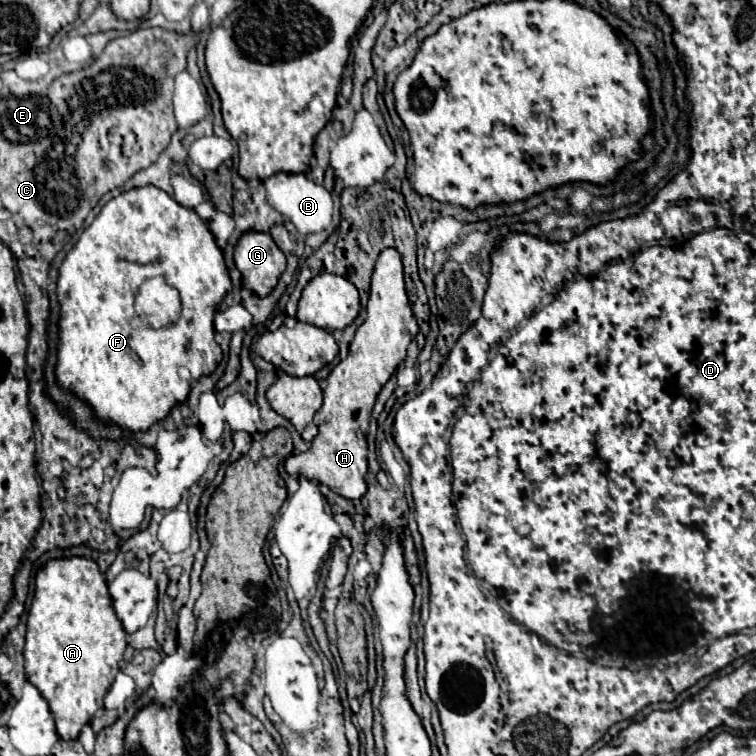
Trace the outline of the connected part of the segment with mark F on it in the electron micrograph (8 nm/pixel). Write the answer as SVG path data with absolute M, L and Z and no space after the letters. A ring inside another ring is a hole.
M144 186L144 188L132 188L128 192L122 192L120 196L112 198L102 210L100 214L94 218L94 222L82 232L80 240L76 242L76 246L68 252L68 256L64 258L62 266L60 266L60 278L58 278L58 300L60 300L60 308L62 308L62 314L60 314L60 346L58 346L58 366L56 366L56 378L58 382L64 386L64 388L70 388L74 390L78 396L82 396L96 412L98 418L106 420L106 422L112 422L112 424L118 424L120 428L124 430L130 430L130 432L138 432L138 430L148 430L154 422L162 420L170 408L174 404L180 404L186 400L188 396L188 390L190 390L190 382L188 380L198 380L200 376L208 374L210 370L214 370L222 358L222 350L218 346L218 342L214 340L214 334L212 334L212 318L214 318L214 312L218 308L218 304L222 302L224 294L232 290L232 280L230 274L228 274L228 268L226 268L224 256L222 256L222 250L216 246L214 242L214 236L212 232L208 230L208 224L190 208L184 208L180 206L178 202L174 202L174 198L170 198L164 190L156 188L156 186ZM150 278L164 278L168 280L168 284L172 284L172 288L176 288L178 296L180 296L180 302L182 302L182 312L180 312L180 320L176 324L168 324L168 328L148 328L146 320L142 316L136 316L136 308L134 308L134 302L136 302L136 288L140 288L140 284L144 284L144 280L150 280Z

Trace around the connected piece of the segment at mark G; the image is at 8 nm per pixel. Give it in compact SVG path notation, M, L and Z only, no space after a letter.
M246 232L236 244L234 260L242 272L244 288L266 296L286 268L286 256L268 232Z

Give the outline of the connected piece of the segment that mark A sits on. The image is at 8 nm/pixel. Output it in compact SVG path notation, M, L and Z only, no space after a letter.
M84 556L48 560L36 574L36 594L28 612L26 628L28 628L24 644L26 676L48 700L50 710L54 714L58 736L62 740L72 740L80 734L80 728L86 722L90 722L94 712L102 706L102 698L110 688L110 684L114 682L114 676L120 670L118 662L124 658L124 650L128 646L126 632L112 608L106 578L100 572L98 564Z

